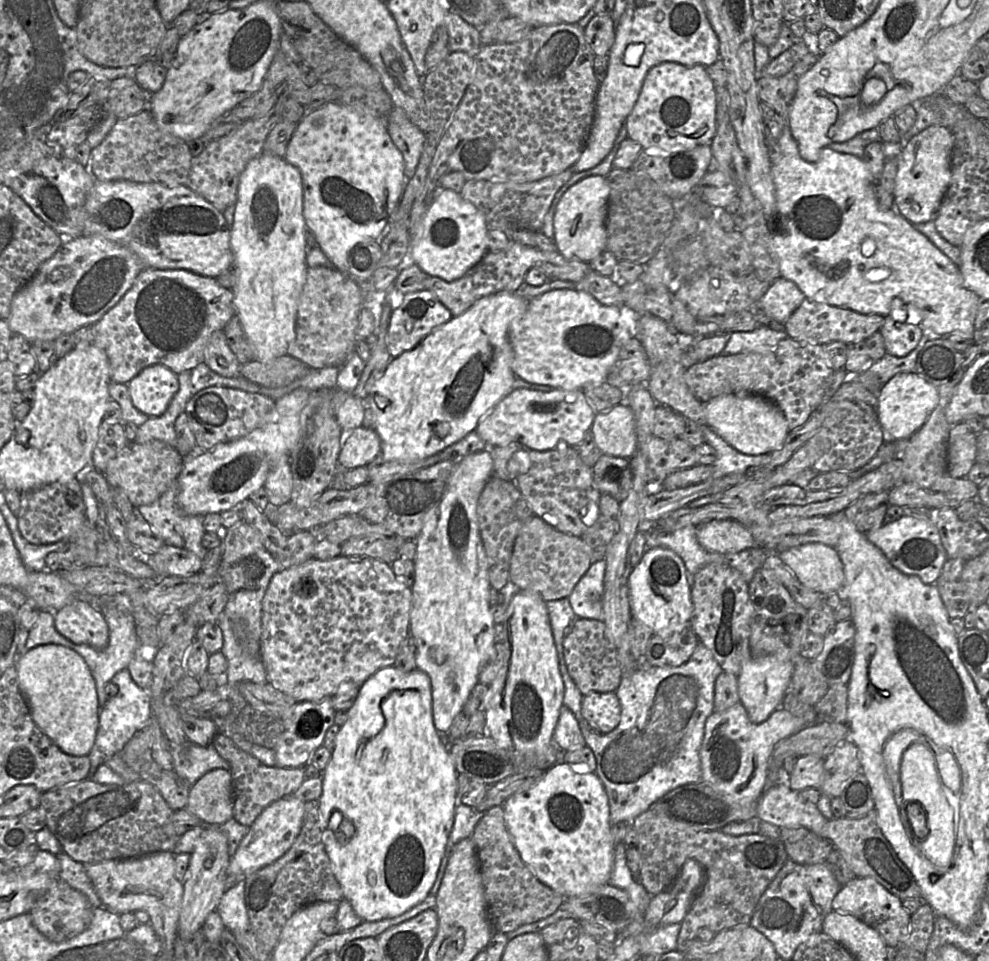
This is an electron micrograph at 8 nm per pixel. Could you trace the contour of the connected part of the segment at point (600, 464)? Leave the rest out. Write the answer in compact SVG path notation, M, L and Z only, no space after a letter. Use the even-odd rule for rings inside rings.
M602 454L592 467L593 479L601 494L608 494L622 502L632 485L628 459Z

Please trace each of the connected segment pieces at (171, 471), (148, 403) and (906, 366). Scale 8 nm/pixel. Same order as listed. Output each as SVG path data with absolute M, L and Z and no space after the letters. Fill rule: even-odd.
M152 440L146 443L129 442L111 460L103 475L110 487L122 490L135 508L155 502L177 479L183 468L184 457L171 445Z
M162 365L142 369L128 385L130 398L149 417L162 415L179 389L178 374Z
M923 330L923 335L918 345L906 356L897 357L886 353L881 359L870 362L869 370L876 374L882 385L885 385L899 373L916 372L916 361L919 352L928 340L941 336L934 335L930 330Z

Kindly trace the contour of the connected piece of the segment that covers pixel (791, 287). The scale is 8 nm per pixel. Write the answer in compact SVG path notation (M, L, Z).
M779 277L770 284L757 303L757 309L778 323L785 323L804 299L794 282Z

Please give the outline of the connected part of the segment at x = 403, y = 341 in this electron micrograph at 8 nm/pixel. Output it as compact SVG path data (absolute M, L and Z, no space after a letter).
M429 290L401 294L399 306L391 312L386 336L386 346L391 358L415 348L434 329L451 318L451 312Z

